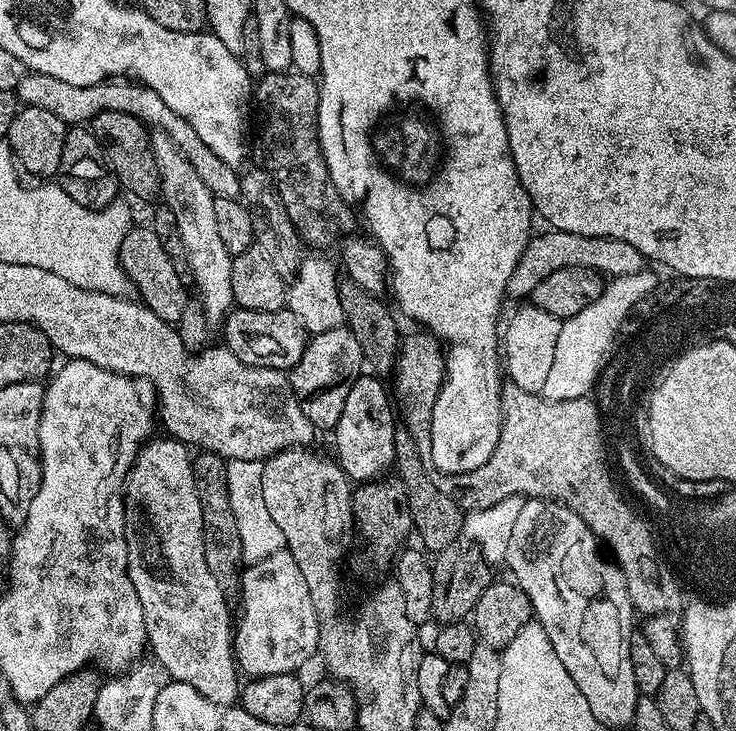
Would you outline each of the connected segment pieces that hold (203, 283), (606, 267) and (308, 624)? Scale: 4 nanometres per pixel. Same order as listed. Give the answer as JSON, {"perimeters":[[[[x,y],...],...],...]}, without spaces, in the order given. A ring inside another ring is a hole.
{"perimeters":[[[[156,130],[151,133],[151,150],[157,170],[160,172],[159,195],[164,196],[163,203],[170,210],[174,210],[176,236],[184,247],[184,260],[192,271],[192,280],[200,291],[198,303],[204,308],[209,329],[216,330],[223,325],[224,319],[234,307],[234,285],[230,282],[232,257],[218,234],[218,226],[214,215],[216,197],[198,178],[198,170],[190,166],[190,162],[170,142],[166,133]]],[[[544,230],[544,233],[533,235],[514,272],[510,274],[507,295],[531,297],[532,291],[542,282],[542,278],[554,274],[554,270],[566,270],[566,266],[586,266],[590,270],[613,278],[630,274],[638,274],[646,268],[646,257],[630,242],[618,242],[618,238],[609,236],[587,236],[586,234],[570,234]]],[[[281,550],[270,554],[270,558],[262,558],[262,562],[247,565],[240,574],[239,596],[240,616],[238,612],[238,619],[234,624],[234,651],[236,667],[245,677],[287,672],[296,674],[311,656],[317,655],[320,646],[320,613],[306,586],[306,578],[302,578],[302,570],[298,570],[298,562],[294,562],[290,553]]]]}

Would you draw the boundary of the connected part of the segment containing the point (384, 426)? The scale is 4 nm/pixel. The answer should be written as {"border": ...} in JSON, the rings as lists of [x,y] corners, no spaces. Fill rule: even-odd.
{"border":[[[360,375],[354,386],[350,386],[350,395],[346,398],[346,410],[342,410],[342,418],[338,418],[334,429],[335,459],[352,482],[372,482],[383,477],[393,467],[396,459],[394,434],[398,420],[396,416],[392,417],[392,408],[388,405],[390,392],[389,389],[388,392],[384,389],[382,381],[368,375]]]}

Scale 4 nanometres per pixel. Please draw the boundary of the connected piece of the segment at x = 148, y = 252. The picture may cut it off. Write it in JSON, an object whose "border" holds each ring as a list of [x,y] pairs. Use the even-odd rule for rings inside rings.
{"border":[[[129,227],[118,241],[120,269],[127,274],[131,287],[135,291],[136,288],[140,291],[139,299],[147,308],[154,310],[154,314],[158,314],[158,318],[177,322],[182,318],[182,312],[186,310],[190,296],[184,289],[184,280],[180,277],[175,262],[168,257],[168,252],[164,248],[167,248],[165,241],[160,240],[151,227]]]}

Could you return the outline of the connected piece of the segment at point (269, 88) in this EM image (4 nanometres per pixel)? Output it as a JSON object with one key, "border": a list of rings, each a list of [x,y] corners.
{"border":[[[295,71],[265,72],[254,84],[254,104],[260,107],[264,115],[264,129],[260,140],[264,143],[263,167],[267,169],[274,186],[281,196],[282,206],[289,215],[290,222],[296,227],[301,241],[305,245],[324,244],[335,238],[339,232],[348,234],[352,229],[353,209],[341,200],[328,178],[328,167],[324,155],[320,152],[320,142],[316,138],[316,100],[320,97],[317,81],[311,76],[302,76]]]}

